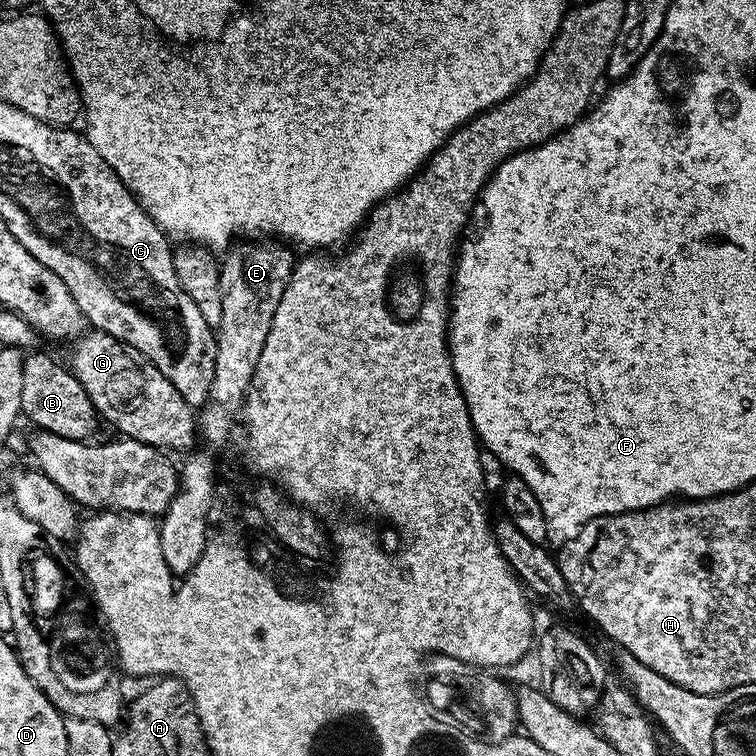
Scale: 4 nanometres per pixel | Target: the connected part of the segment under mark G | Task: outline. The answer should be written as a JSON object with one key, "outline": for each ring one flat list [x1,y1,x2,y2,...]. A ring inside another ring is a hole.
{"outline":[[95,330,80,336,73,344,76,345,72,348,71,372,85,388,85,394,92,400,97,413,103,419,105,416,120,431,117,433,121,437,136,440,138,443,157,450,188,447,191,449,193,447,191,444,197,443,197,413,184,401,182,394,178,394,178,390,172,385,170,378,166,378,166,374,162,374,162,370,158,370,146,360,141,352,134,350,134,346,130,346,110,334]]}

